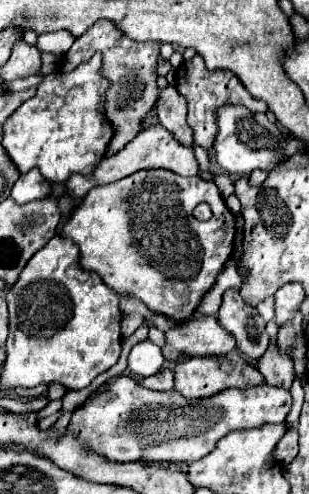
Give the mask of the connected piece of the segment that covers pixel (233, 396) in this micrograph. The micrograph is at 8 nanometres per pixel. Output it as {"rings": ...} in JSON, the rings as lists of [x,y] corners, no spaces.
{"rings":[[[118,376],[108,382],[110,390],[86,400],[72,416],[70,430],[92,450],[104,454],[114,462],[194,462],[206,456],[216,442],[232,430],[258,428],[268,422],[286,422],[286,416],[292,408],[292,396],[282,386],[254,386],[254,388],[228,388],[216,396],[202,400],[188,400],[176,390],[154,392],[142,388],[130,376]]]}

